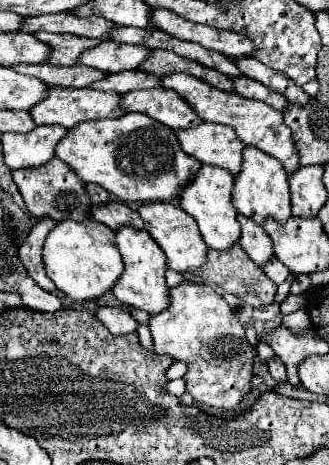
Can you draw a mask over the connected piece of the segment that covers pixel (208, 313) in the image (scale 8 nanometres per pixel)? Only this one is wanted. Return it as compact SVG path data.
M182 282L170 288L170 306L160 314L150 314L150 334L154 352L168 354L188 364L184 376L186 390L196 402L234 410L242 396L250 392L252 348L244 340L244 326L214 288L206 284Z

